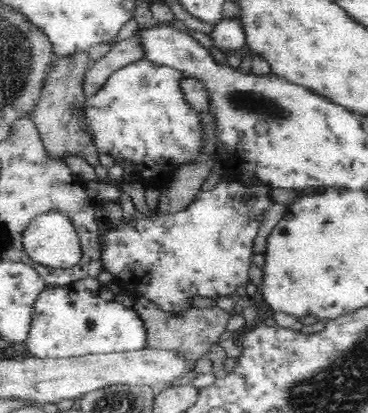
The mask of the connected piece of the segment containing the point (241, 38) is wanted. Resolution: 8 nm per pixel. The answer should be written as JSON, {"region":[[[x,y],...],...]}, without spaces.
{"region":[[[235,16],[224,18],[215,25],[215,29],[210,34],[213,45],[219,48],[226,56],[229,53],[242,53],[245,51],[246,35],[241,19]]]}

